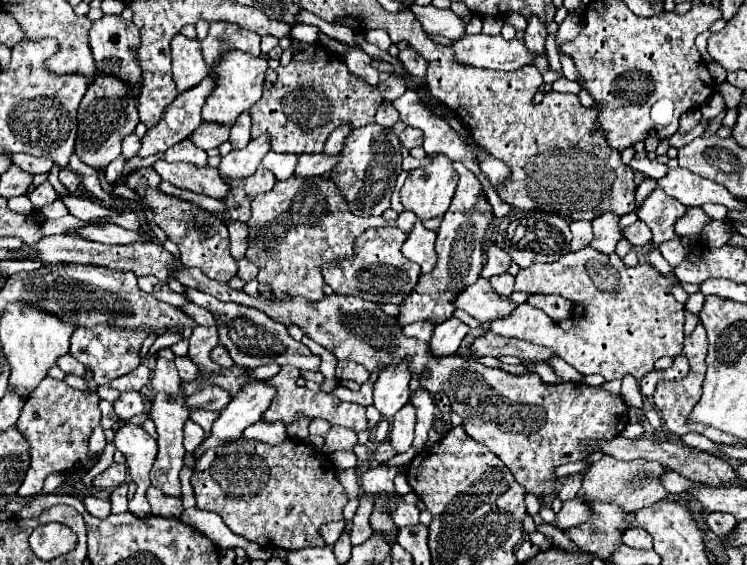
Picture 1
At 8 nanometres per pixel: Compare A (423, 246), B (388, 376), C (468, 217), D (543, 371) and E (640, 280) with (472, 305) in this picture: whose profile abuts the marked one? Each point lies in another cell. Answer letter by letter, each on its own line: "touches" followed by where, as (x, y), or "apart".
A: apart
B: apart
C: touches (463, 290)
D: apart
E: touches (507, 316)

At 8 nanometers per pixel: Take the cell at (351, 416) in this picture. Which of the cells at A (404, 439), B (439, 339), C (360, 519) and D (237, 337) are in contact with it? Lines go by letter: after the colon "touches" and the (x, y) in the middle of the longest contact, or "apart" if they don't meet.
A: apart
B: apart
C: apart
D: touches (291, 365)

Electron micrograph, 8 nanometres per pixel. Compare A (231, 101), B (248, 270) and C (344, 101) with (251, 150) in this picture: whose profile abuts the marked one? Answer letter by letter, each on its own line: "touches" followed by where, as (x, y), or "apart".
A: apart
B: apart
C: touches (263, 134)

